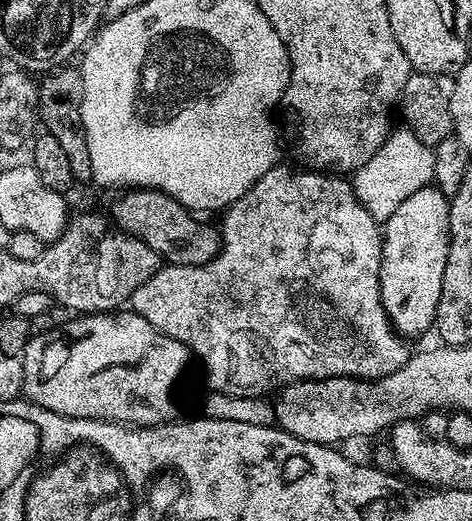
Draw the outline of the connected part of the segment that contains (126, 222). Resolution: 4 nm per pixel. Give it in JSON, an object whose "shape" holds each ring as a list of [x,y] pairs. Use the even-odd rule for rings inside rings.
{"shape":[[[156,188],[127,190],[115,204],[113,220],[120,229],[129,230],[145,246],[152,248],[168,265],[201,266],[219,255],[221,232],[218,227],[202,224],[188,209],[182,208],[169,194]]]}

